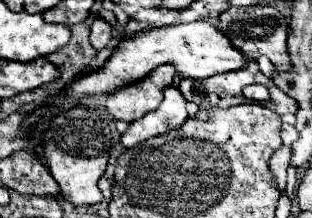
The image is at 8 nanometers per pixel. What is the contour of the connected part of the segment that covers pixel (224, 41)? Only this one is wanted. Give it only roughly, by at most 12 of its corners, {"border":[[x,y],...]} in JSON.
{"border":[[206,21],[120,41],[102,69],[62,91],[62,111],[174,65],[206,79],[246,67]]}

